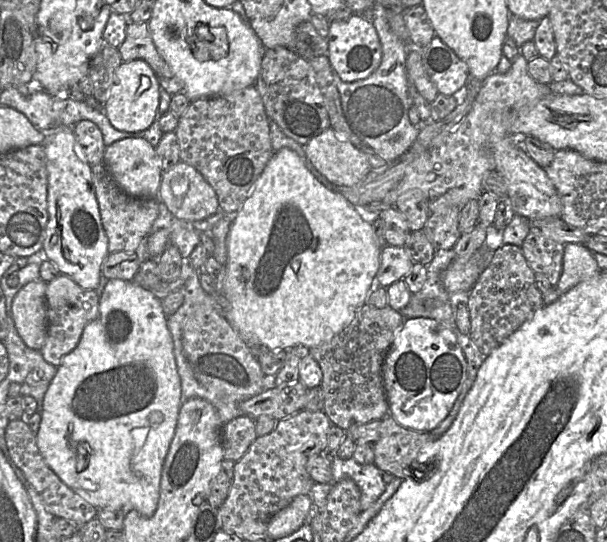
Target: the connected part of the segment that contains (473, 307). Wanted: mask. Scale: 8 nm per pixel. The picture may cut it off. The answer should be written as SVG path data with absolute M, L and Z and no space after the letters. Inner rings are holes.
M502 243L493 244L491 259L465 297L465 302L470 315L469 336L484 357L545 305L535 284L535 273L527 264L521 247Z

